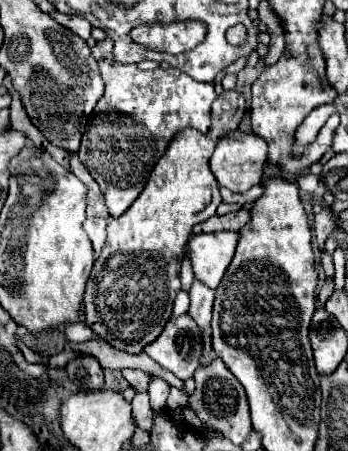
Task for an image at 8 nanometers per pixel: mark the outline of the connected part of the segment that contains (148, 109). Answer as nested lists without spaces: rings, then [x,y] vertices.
[[[105,38],[91,50],[105,82],[105,94],[95,106],[81,138],[79,160],[99,184],[111,218],[121,216],[141,194],[151,168],[163,156],[169,140],[183,128],[209,132],[209,112],[217,98],[213,84],[197,82],[179,68],[143,72],[113,60],[113,40]]]

